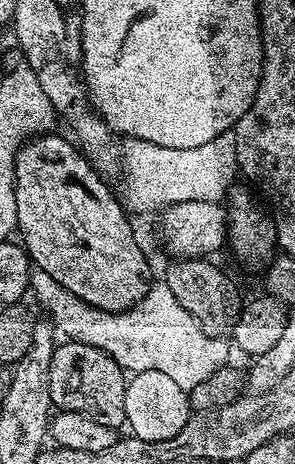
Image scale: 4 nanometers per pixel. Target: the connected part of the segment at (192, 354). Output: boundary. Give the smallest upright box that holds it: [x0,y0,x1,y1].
[29,269,229,392]

